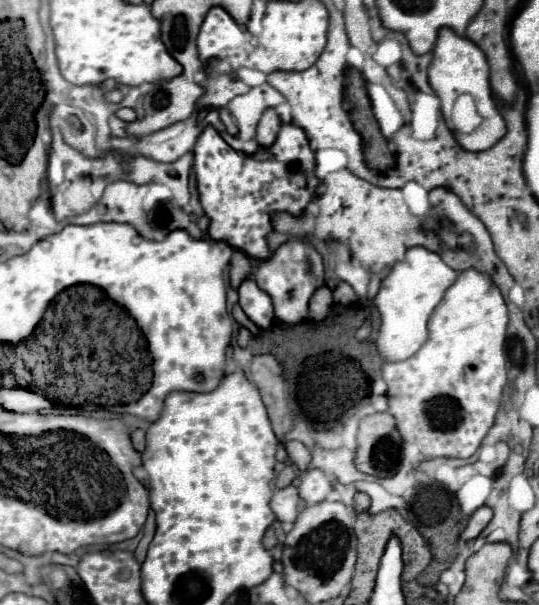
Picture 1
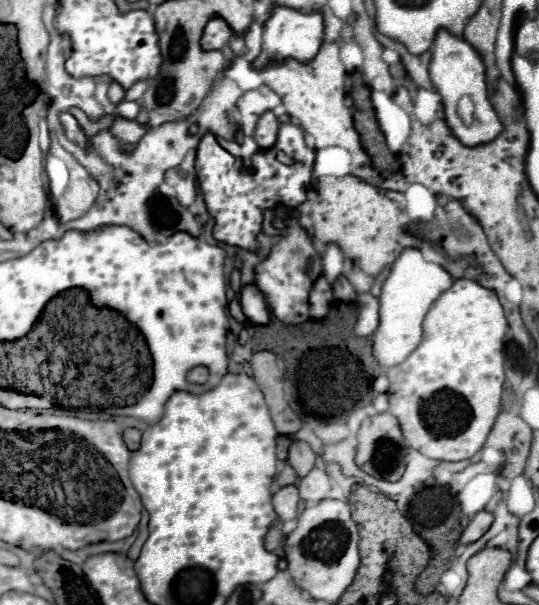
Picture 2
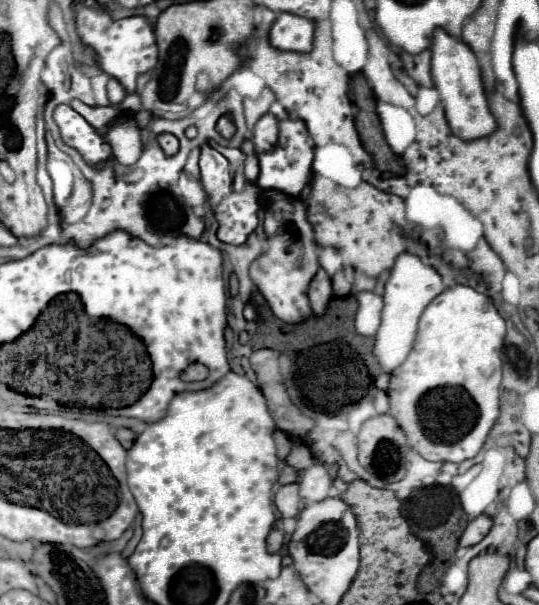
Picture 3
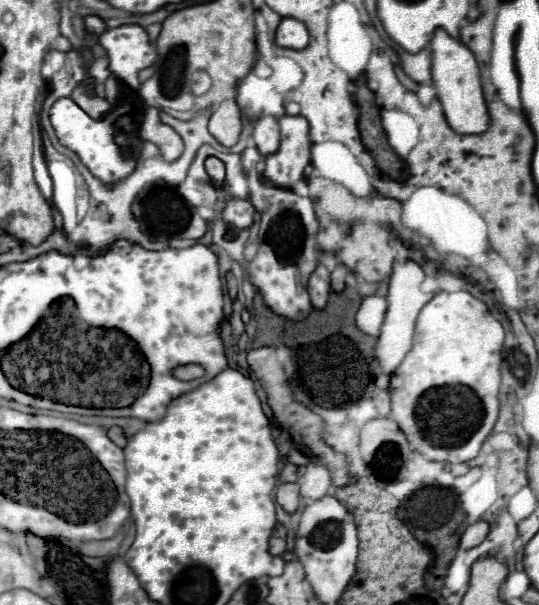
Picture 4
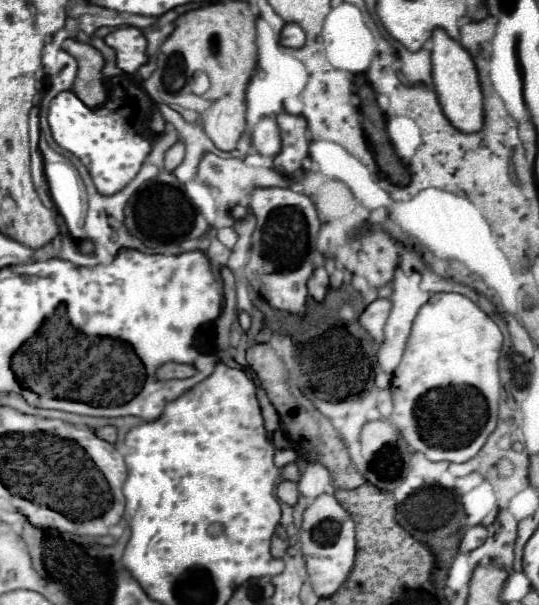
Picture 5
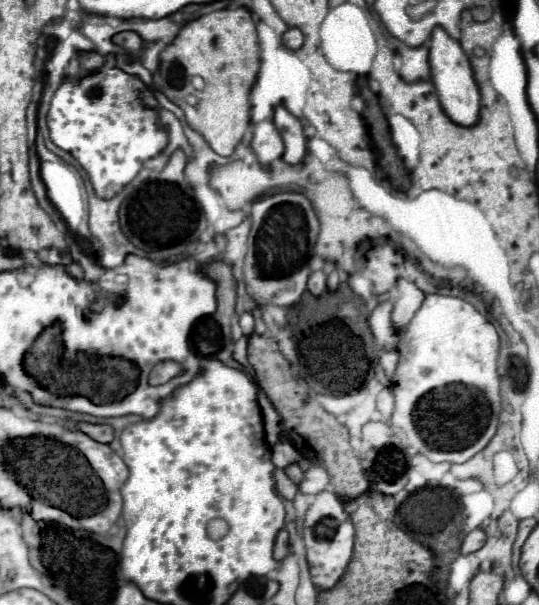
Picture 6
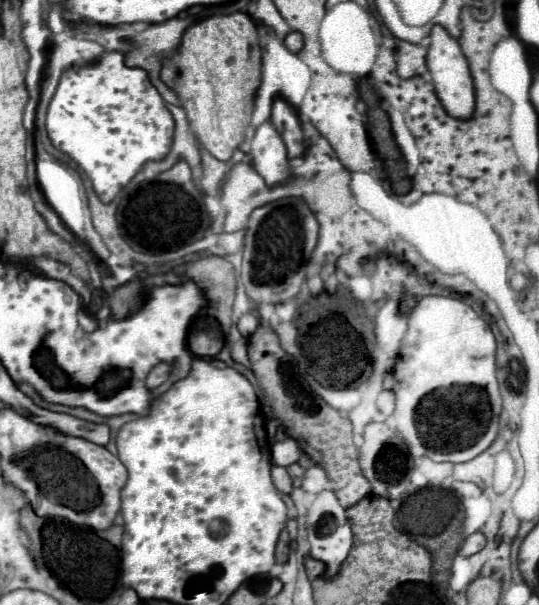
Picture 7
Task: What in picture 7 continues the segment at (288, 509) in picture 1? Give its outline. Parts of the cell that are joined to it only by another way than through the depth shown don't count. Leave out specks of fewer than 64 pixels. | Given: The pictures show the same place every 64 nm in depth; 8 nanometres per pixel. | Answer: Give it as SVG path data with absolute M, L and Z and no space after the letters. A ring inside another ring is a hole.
M272 466L272 480L274 480L274 486L284 492L284 494L290 494L292 492L292 480L286 472L286 468L282 466Z

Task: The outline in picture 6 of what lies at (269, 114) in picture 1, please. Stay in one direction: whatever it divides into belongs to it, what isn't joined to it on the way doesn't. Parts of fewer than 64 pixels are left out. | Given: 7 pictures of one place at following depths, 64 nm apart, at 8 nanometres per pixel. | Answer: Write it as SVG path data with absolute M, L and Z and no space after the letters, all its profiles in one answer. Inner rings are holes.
M264 120L264 122L256 124L254 138L252 138L250 146L256 152L256 156L264 168L270 168L272 162L280 160L284 154L282 136L276 130L276 126L272 124L272 120Z

